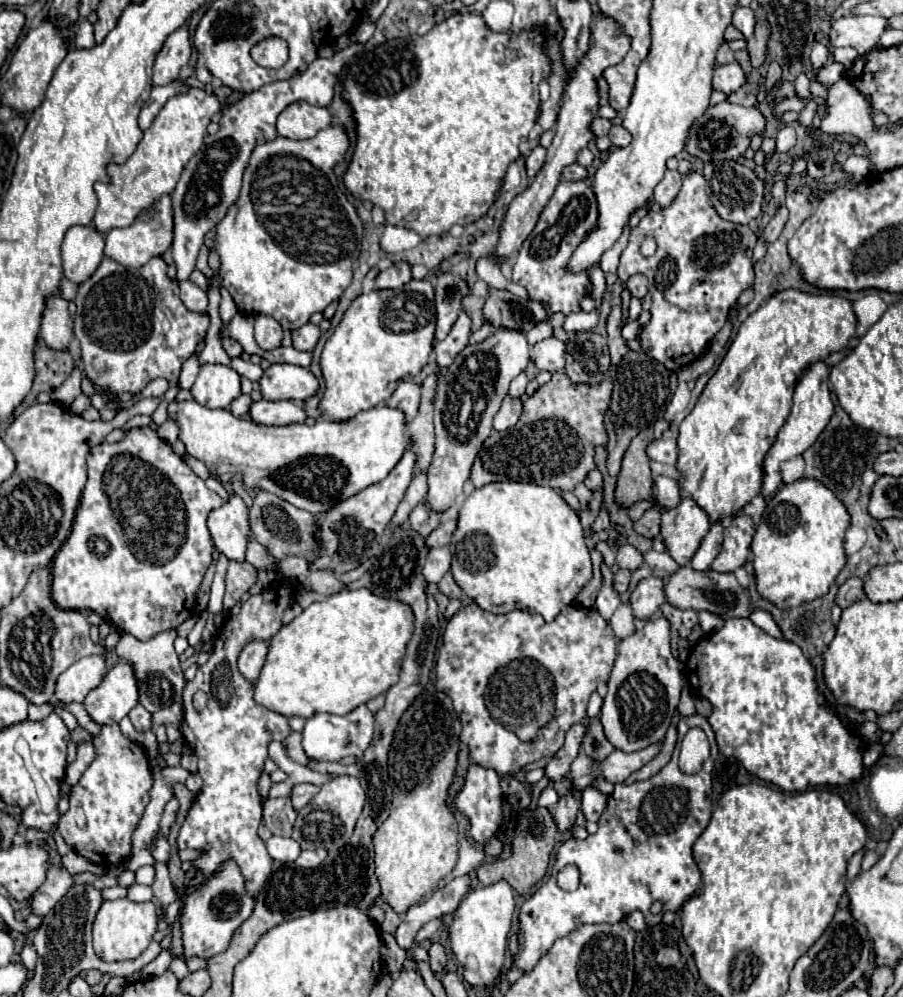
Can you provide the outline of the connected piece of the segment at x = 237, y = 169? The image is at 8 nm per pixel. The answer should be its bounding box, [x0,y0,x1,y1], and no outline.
[172,43,362,281]

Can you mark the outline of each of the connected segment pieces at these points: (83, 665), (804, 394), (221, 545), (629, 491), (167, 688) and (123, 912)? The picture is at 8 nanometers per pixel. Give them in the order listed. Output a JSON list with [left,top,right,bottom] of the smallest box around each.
[[56,655,106,703],[760,361,834,497],[208,495,252,561],[616,421,668,507],[116,631,186,713],[94,899,158,963]]

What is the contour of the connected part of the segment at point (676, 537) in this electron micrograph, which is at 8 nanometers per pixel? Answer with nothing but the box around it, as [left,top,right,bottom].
[660,495,708,567]

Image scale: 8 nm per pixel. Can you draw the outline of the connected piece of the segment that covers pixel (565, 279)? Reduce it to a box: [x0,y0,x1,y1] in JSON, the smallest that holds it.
[512,179,598,321]

